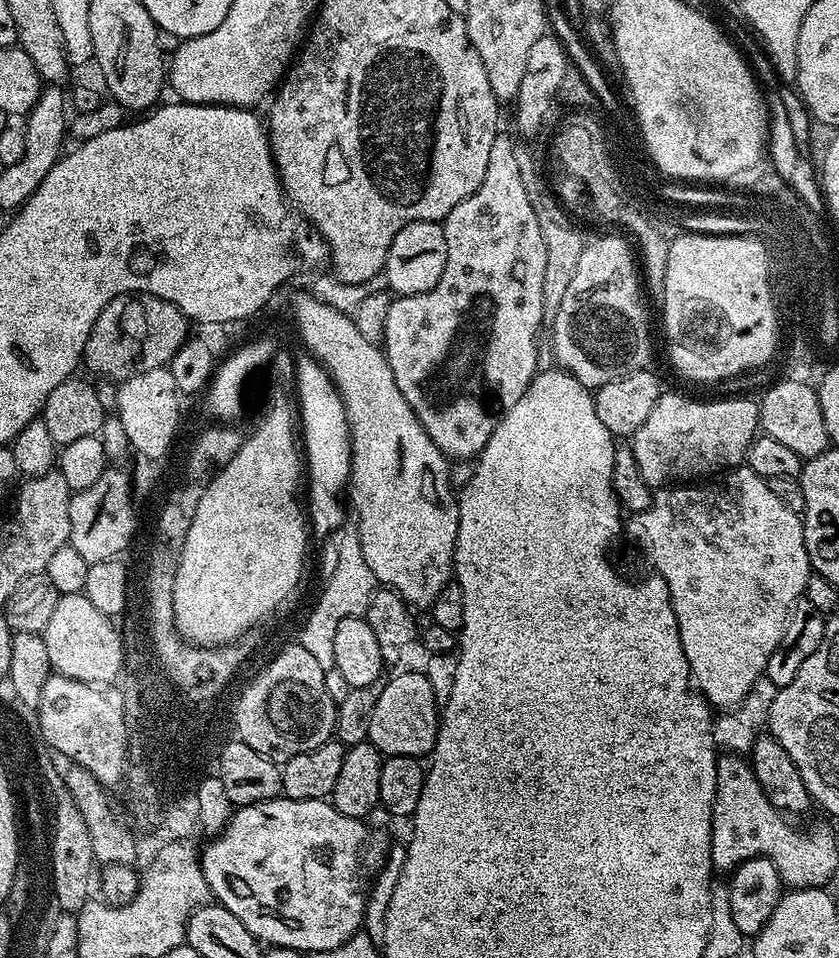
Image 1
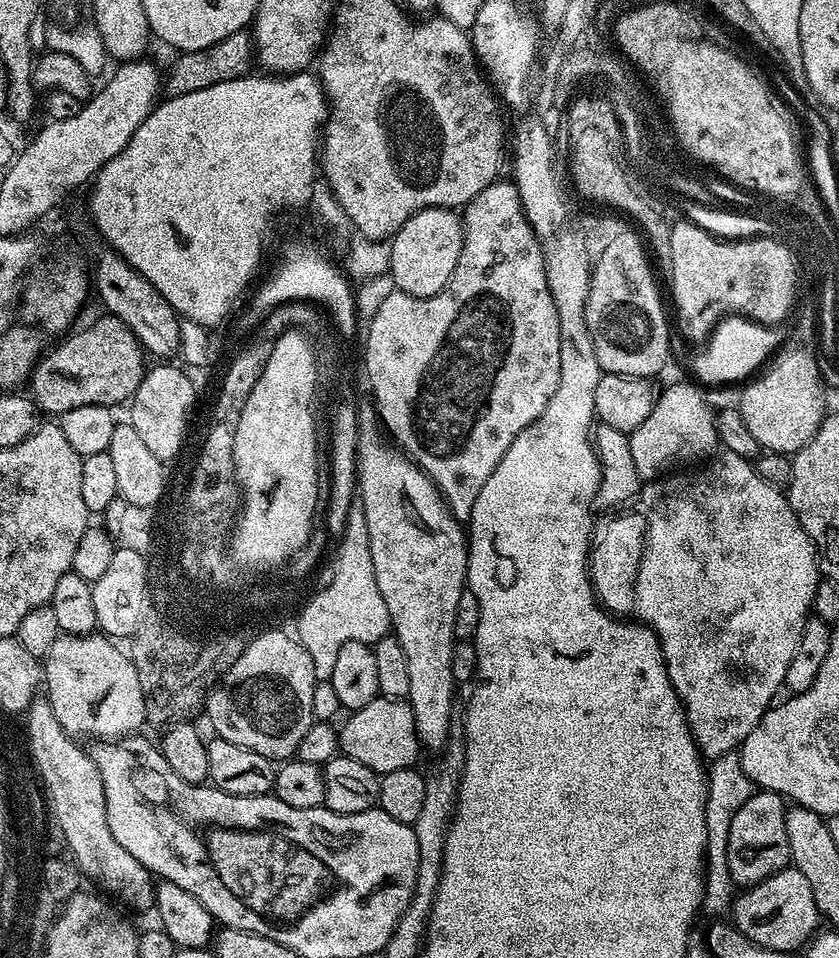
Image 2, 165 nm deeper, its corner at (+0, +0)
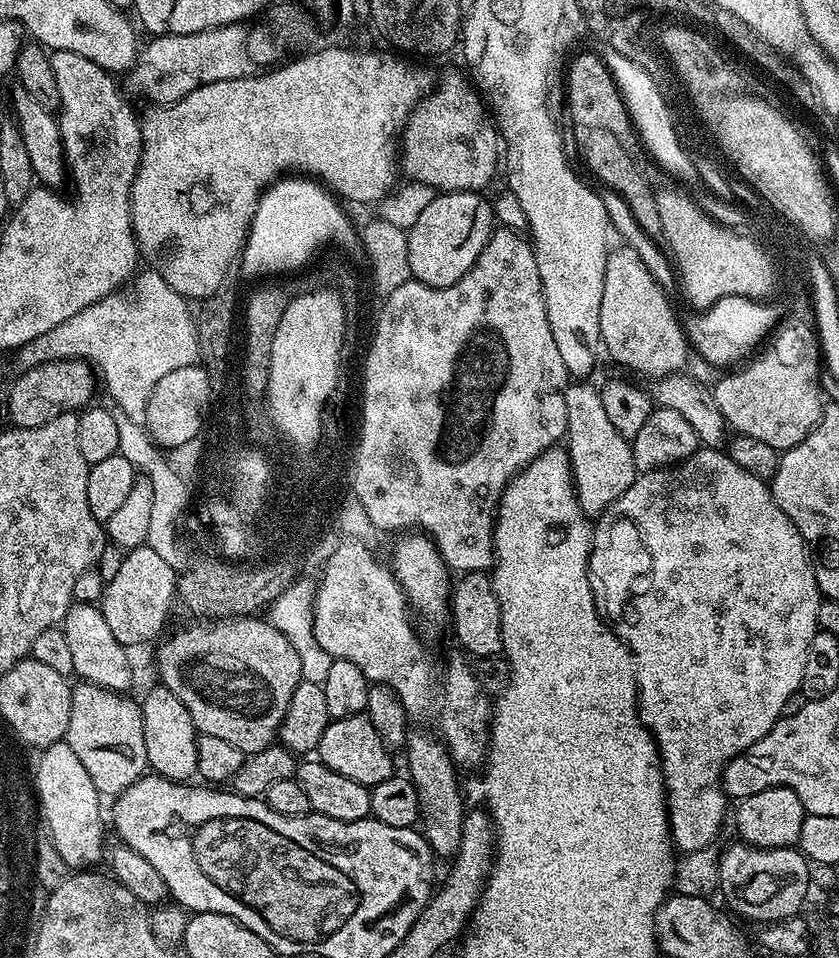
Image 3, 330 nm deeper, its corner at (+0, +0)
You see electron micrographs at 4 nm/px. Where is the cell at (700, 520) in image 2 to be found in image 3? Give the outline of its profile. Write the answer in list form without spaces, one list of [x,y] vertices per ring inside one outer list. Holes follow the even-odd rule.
[[[701,447],[693,456],[688,456],[679,464],[667,468],[655,468],[653,472],[642,472],[635,482],[617,498],[624,512],[632,512],[640,520],[640,532],[652,548],[652,560],[656,560],[656,588],[648,592],[648,600],[636,600],[624,616],[624,630],[617,630],[622,643],[632,652],[636,663],[636,690],[640,714],[644,725],[656,739],[656,749],[660,752],[660,764],[664,768],[664,783],[668,793],[668,825],[672,831],[672,843],[681,853],[713,847],[716,835],[724,824],[724,815],[729,815],[730,800],[724,794],[722,777],[724,768],[738,754],[745,752],[758,738],[765,736],[785,715],[788,703],[800,691],[802,670],[806,670],[806,649],[810,638],[818,630],[818,606],[822,593],[816,581],[816,569],[800,531],[778,506],[772,496],[771,487],[765,481],[754,478],[754,474],[742,470],[738,462],[728,457],[727,451],[718,448]]]

